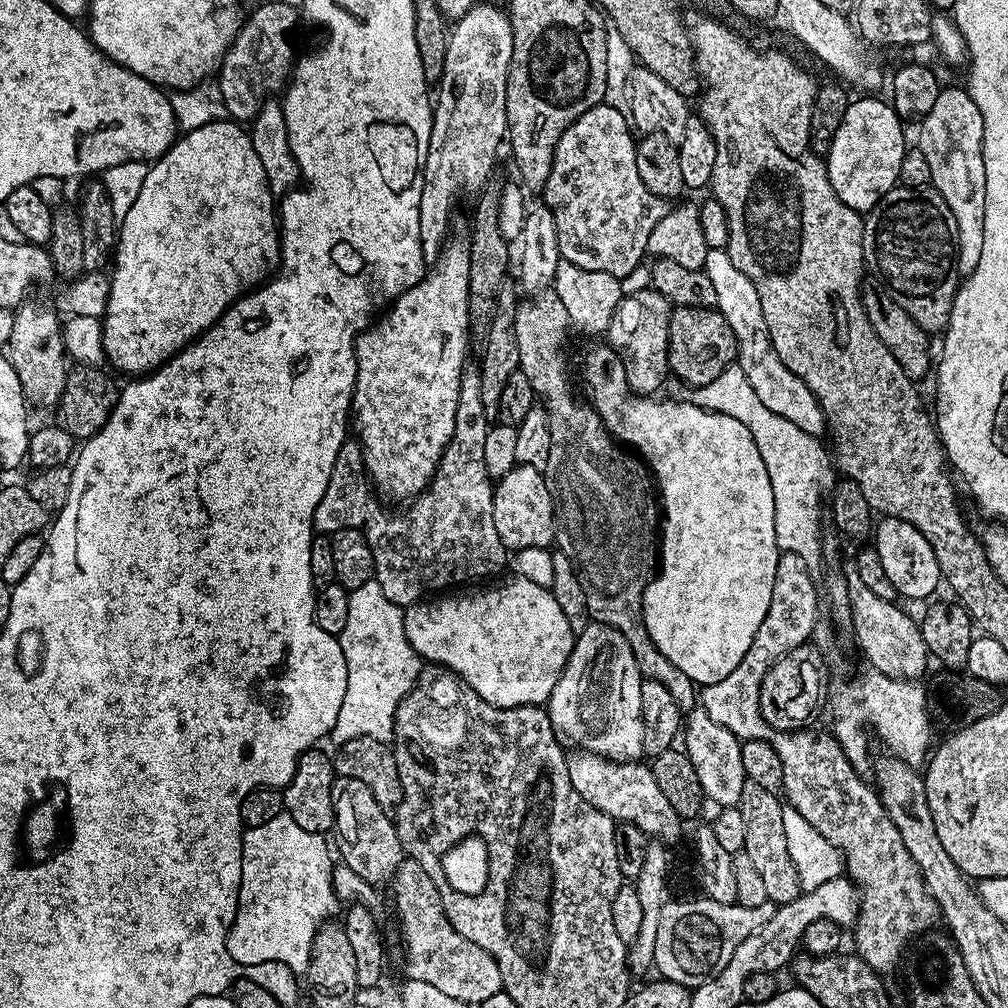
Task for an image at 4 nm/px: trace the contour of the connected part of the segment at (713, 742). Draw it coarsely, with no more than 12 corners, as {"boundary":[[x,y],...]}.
{"boundary":[[699,706],[682,751],[705,797],[737,807],[746,779],[742,742]]}

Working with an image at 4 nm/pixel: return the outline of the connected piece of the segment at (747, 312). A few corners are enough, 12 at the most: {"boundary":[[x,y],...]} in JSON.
{"boundary":[[723,248],[702,269],[766,410],[817,438],[814,394],[778,358],[754,282]]}

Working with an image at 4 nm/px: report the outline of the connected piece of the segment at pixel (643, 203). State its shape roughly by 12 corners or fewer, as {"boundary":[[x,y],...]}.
{"boundary":[[586,110],[543,203],[561,260],[617,278],[666,201],[638,178],[629,117]]}

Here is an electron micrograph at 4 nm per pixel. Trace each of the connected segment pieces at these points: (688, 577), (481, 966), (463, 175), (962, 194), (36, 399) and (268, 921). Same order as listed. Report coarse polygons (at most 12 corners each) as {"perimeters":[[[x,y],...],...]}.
{"perimeters":[[[590,403],[662,501],[644,625],[698,686],[750,650],[782,555],[738,418]],[[406,858],[391,881],[408,980],[479,1006],[498,962],[462,938],[430,874]],[[512,18],[451,25],[418,226],[425,257],[508,131]],[[963,87],[919,121],[931,187],[956,219],[956,270],[984,257],[984,123]],[[15,309],[6,355],[25,401],[55,409],[70,367],[62,320]],[[285,811],[244,828],[240,966],[307,973],[334,856]]]}

